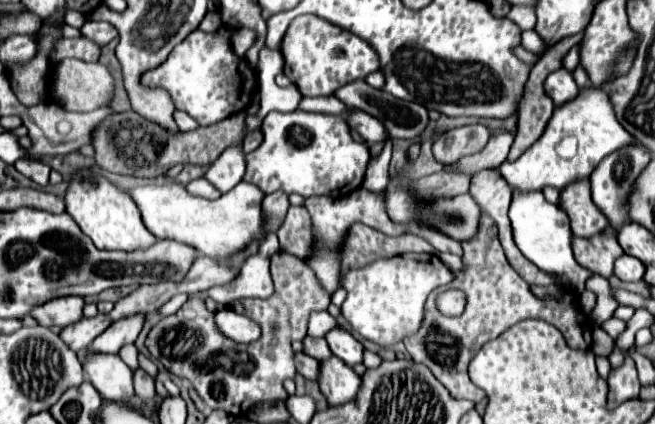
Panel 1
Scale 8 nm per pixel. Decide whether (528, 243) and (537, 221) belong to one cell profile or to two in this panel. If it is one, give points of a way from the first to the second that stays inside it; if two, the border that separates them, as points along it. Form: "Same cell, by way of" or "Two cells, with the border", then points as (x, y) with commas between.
Same cell, by way of (532, 232)

